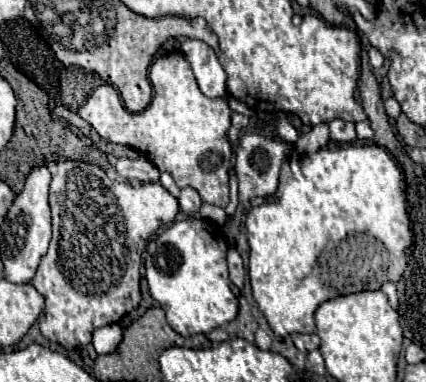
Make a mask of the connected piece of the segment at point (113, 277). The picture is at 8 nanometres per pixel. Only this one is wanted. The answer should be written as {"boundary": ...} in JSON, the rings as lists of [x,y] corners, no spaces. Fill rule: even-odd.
{"boundary":[[[64,160],[58,162],[50,184],[52,206],[52,240],[48,252],[42,256],[34,286],[46,298],[44,318],[38,320],[40,332],[64,348],[88,346],[92,332],[118,322],[124,314],[134,310],[140,302],[140,264],[148,238],[162,226],[172,224],[178,214],[178,200],[160,184],[148,182],[142,186],[110,180],[106,172],[88,162]]]}

